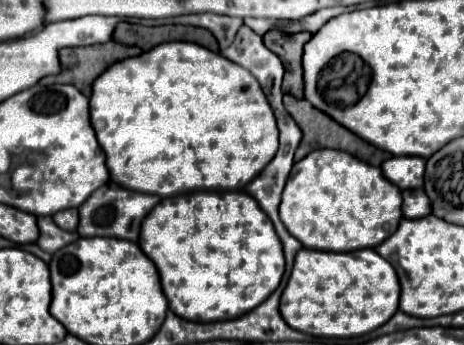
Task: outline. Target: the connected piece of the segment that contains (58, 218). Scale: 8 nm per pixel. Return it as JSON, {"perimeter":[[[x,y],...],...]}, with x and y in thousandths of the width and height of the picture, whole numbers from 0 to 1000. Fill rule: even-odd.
{"perimeter":[[[140,606],[131,617],[119,617],[114,641],[140,670],[162,670],[166,646],[170,646],[170,617],[166,617],[166,606]]]}

